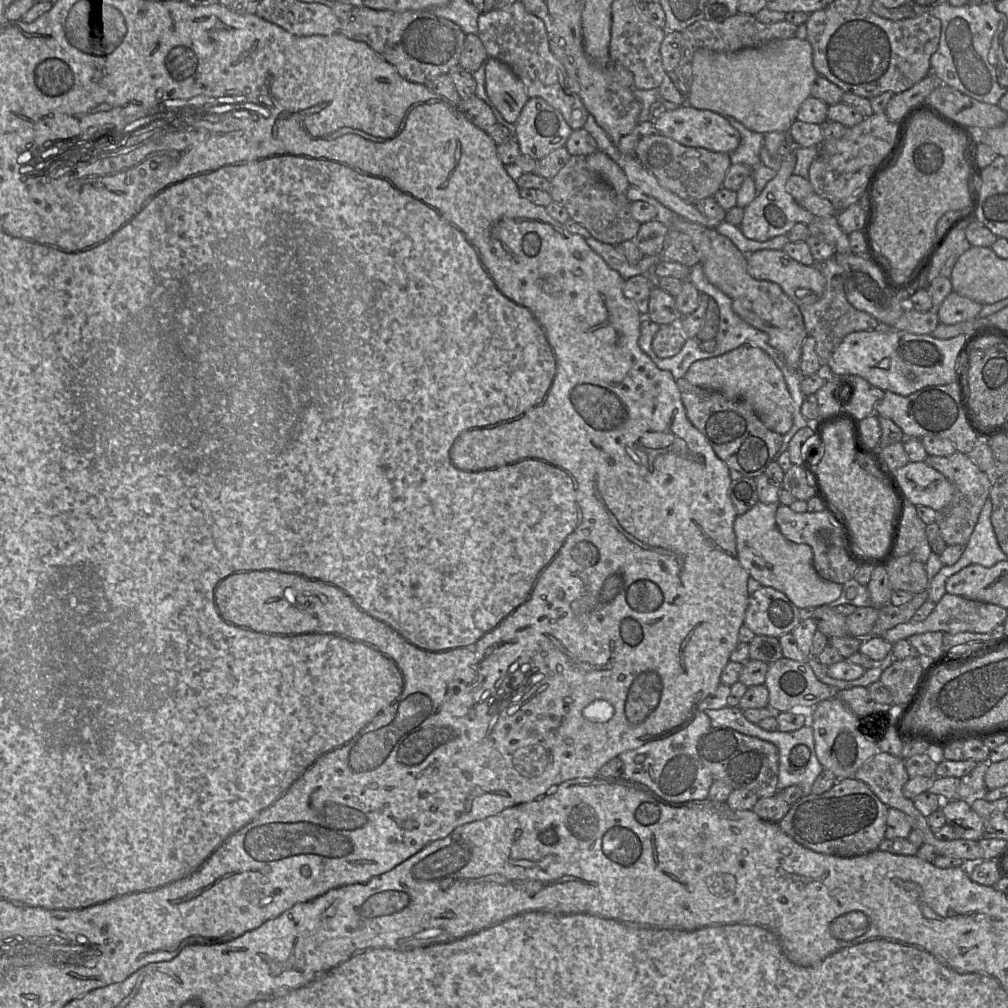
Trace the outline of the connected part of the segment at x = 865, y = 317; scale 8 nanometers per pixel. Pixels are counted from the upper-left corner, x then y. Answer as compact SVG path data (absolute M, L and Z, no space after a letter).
M835 256L814 264L825 278L825 289L821 297L811 303L799 306L807 334L816 341L816 352L822 365L828 364L833 352L850 333L874 330L880 322L867 312L853 307L844 292L844 269Z

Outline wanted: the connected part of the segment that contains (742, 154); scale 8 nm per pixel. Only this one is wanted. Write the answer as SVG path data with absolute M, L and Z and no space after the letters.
M724 116L730 124L739 131L741 140L739 146L728 153L732 163L744 163L756 167L760 165L760 150L764 134L747 129L742 123L731 116Z

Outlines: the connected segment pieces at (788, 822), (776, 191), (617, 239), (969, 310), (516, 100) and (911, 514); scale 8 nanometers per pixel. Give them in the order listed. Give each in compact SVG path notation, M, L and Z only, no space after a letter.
M845 778L839 779L831 789L822 794L811 793L801 797L778 822L778 826L797 843L815 852L853 857L879 849L880 843L886 838L888 809L889 807L873 793L865 782L855 778Z
M794 152L783 156L780 168L777 170L775 177L744 208L743 219L739 225L744 236L749 239L764 242L779 235L786 235L797 223L808 225L813 221L815 215L801 207L786 190L786 182L789 176L793 174L795 163L796 155Z
M571 156L565 166L550 180L550 195L553 202L563 206L570 220L583 226L592 238L599 242L617 245L633 240L641 223L636 221L630 211L631 202L624 194L617 193L600 178L597 173L587 168L587 157Z
M952 291L937 309L937 316L942 324L952 325L976 318L982 304Z
M488 57L484 63L486 93L508 123L515 124L529 100L523 82L502 61Z
M907 501L895 547L895 557L909 555L916 561L925 564L932 553L925 528L926 524L917 515L916 506Z

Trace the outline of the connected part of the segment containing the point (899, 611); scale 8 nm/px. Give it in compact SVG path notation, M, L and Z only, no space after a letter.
M926 590L914 594L914 597L903 605L886 605L879 608L876 622L867 637L881 637L885 631L896 625L910 622L919 607L927 601L927 596Z

